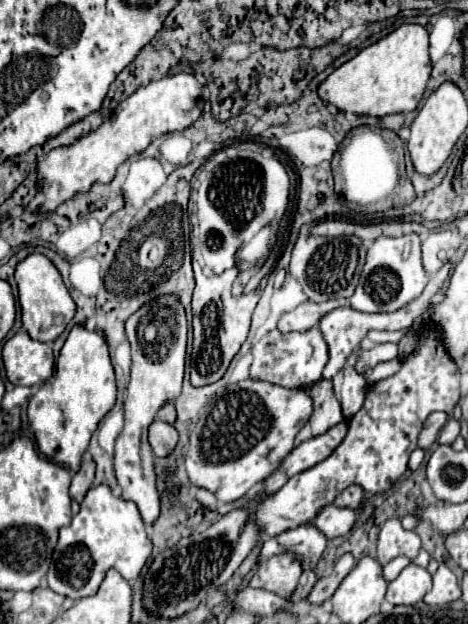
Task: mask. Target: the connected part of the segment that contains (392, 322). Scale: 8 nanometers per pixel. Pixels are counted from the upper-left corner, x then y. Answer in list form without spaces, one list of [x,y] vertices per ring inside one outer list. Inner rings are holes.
[[[446,263],[436,275],[430,277],[430,281],[428,281],[428,285],[426,285],[426,289],[422,291],[420,297],[416,297],[410,305],[406,305],[404,309],[398,309],[398,311],[394,311],[394,313],[360,313],[360,311],[356,311],[356,309],[352,309],[352,307],[340,307],[340,309],[334,309],[332,313],[328,313],[326,317],[322,317],[320,323],[318,323],[318,327],[320,327],[320,331],[322,331],[322,335],[324,335],[326,343],[328,343],[328,353],[330,353],[330,359],[328,359],[326,367],[324,367],[324,377],[330,379],[330,377],[334,377],[334,375],[344,367],[348,353],[358,347],[360,339],[362,339],[370,329],[380,329],[380,331],[398,331],[398,329],[404,329],[404,331],[410,331],[412,325],[414,325],[414,321],[416,321],[418,317],[422,317],[422,315],[430,309],[430,301],[432,301],[432,297],[440,291],[442,283],[446,281],[446,277],[448,277],[448,273],[450,273],[450,267],[452,267],[452,265]]]

